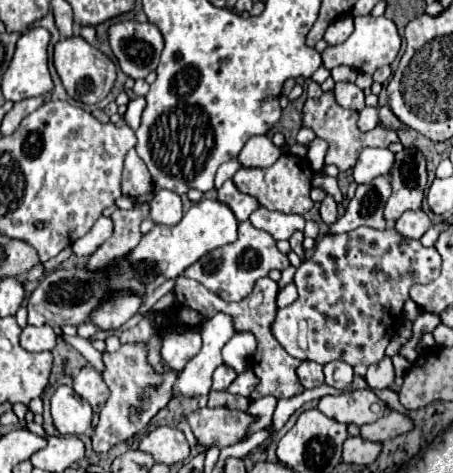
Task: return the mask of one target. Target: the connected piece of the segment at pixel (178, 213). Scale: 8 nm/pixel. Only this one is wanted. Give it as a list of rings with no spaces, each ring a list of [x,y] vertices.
[[[156,189],[152,207],[150,207],[150,217],[154,223],[162,225],[176,225],[182,219],[182,201],[178,193],[172,193],[168,189]]]

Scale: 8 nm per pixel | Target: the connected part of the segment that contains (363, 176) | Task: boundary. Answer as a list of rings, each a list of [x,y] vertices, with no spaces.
[[[364,149],[354,167],[354,181],[368,183],[372,177],[386,175],[392,167],[394,153],[390,149]]]

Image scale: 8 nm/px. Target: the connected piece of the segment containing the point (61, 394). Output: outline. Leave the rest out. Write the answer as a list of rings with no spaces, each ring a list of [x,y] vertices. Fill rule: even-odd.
[[[60,385],[54,391],[50,403],[54,425],[62,435],[80,435],[90,429],[92,407],[82,401],[72,387]]]

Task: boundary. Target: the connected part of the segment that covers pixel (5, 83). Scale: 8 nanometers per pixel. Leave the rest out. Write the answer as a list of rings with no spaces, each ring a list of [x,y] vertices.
[[[32,27],[28,31],[24,31],[16,43],[16,51],[14,57],[2,77],[2,93],[4,99],[8,101],[22,101],[28,97],[36,97],[36,95],[46,95],[54,89],[52,77],[48,73],[48,41],[50,41],[50,33],[42,27]]]

